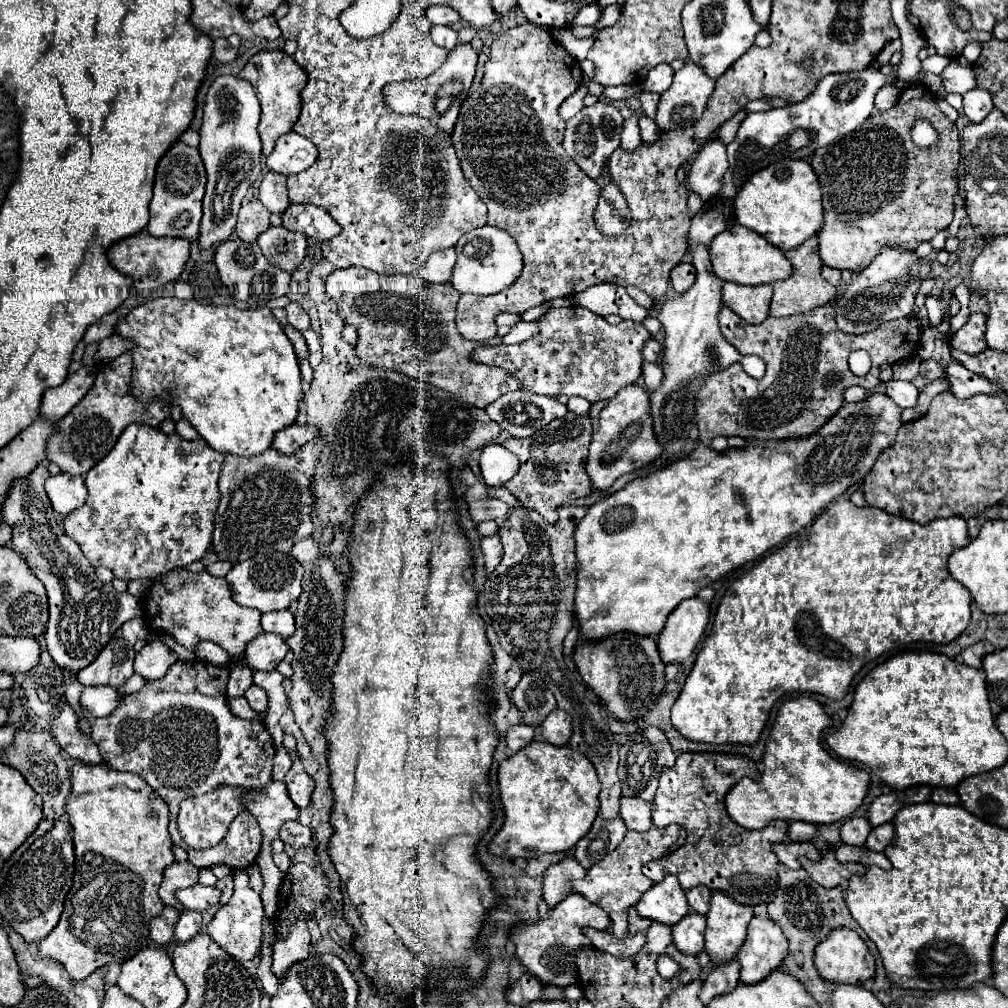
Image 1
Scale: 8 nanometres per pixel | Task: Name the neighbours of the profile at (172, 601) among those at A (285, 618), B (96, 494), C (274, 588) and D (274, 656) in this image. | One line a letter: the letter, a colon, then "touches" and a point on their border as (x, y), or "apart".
A: touches (260, 623)
B: touches (175, 568)
C: touches (235, 601)
D: touches (250, 641)

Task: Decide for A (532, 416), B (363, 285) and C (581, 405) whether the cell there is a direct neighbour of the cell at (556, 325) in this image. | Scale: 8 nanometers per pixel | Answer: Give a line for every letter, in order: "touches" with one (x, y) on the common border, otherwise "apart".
A: touches (537, 393)
B: touches (494, 366)
C: touches (581, 397)

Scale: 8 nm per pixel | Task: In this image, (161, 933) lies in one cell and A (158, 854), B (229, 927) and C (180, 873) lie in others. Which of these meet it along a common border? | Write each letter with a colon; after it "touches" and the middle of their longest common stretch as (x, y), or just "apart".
A: touches (150, 922)
B: apart
C: touches (173, 907)

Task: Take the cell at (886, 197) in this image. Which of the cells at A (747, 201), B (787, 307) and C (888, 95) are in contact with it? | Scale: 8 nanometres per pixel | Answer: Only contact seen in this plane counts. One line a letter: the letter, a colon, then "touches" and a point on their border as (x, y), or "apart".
A: touches (822, 194)
B: touches (818, 250)
C: touches (892, 106)

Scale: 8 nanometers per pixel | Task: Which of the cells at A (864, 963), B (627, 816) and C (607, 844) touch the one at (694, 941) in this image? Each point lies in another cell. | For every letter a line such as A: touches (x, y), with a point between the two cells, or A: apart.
A: apart
B: apart
C: apart

